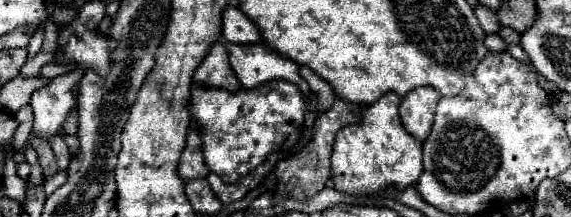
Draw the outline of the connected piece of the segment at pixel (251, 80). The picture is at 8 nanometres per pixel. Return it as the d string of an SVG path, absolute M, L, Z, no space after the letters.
M227 43L229 47L229 61L233 71L237 73L237 79L241 81L243 87L253 89L265 81L271 79L285 79L295 83L309 105L309 85L307 81L299 75L299 65L281 57L279 53L275 53L271 47L267 47L265 43L261 45L235 45L235 43Z

